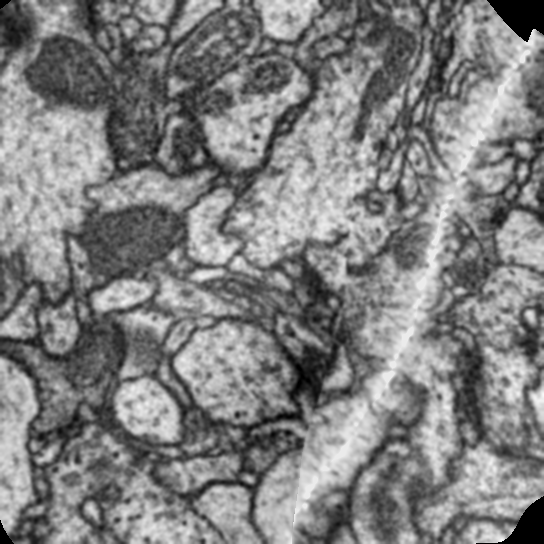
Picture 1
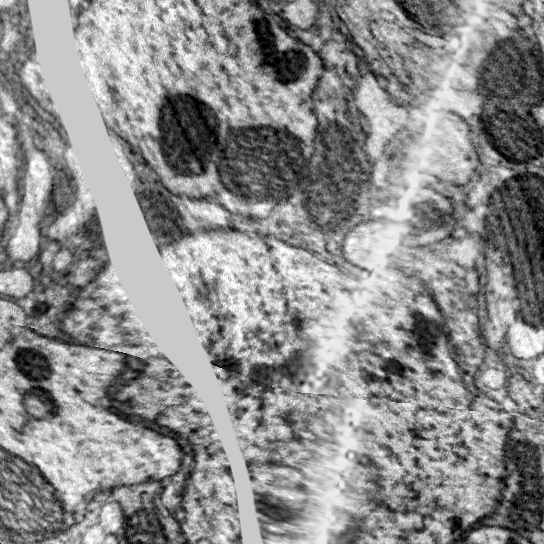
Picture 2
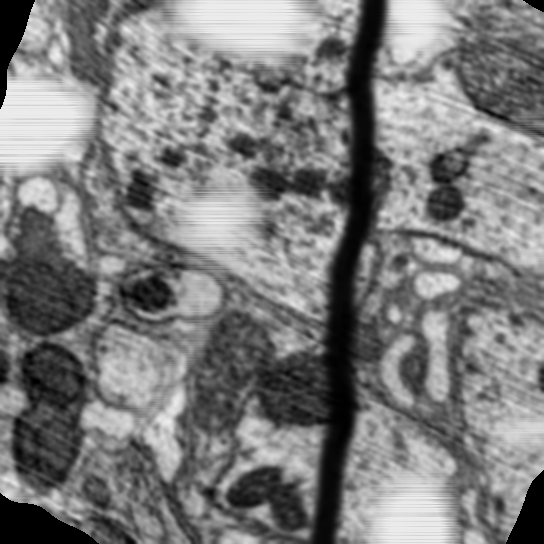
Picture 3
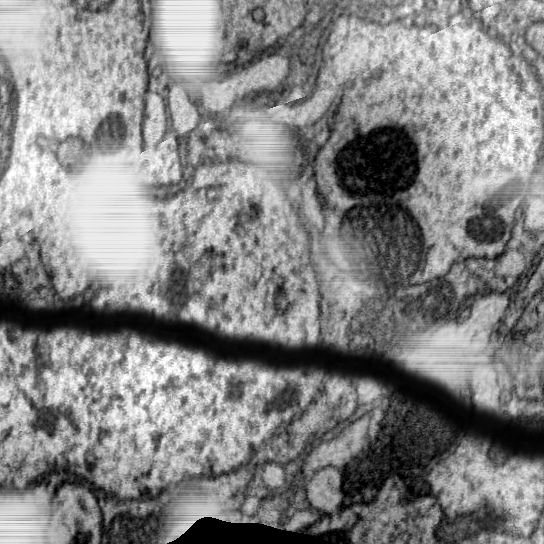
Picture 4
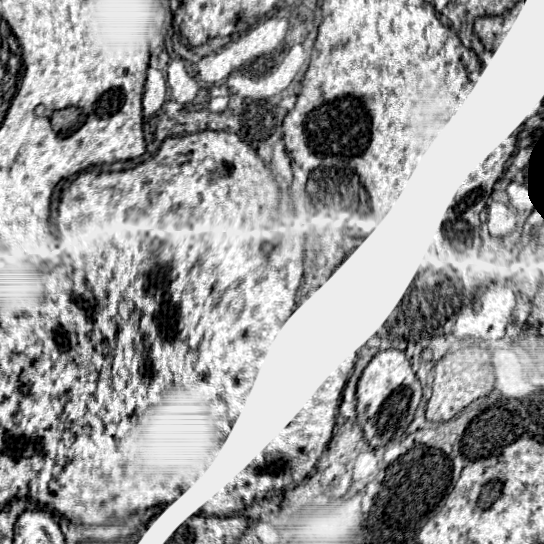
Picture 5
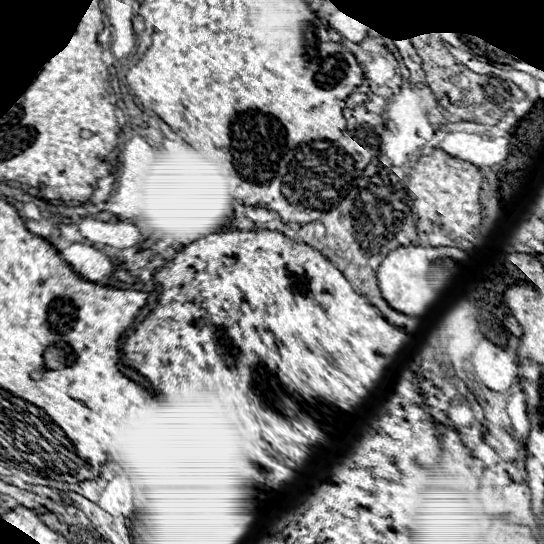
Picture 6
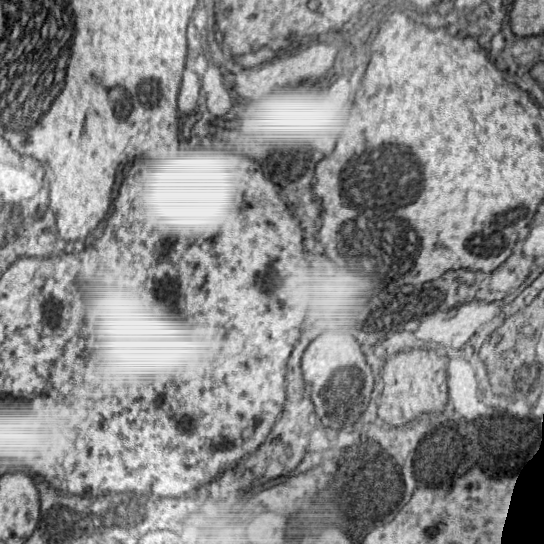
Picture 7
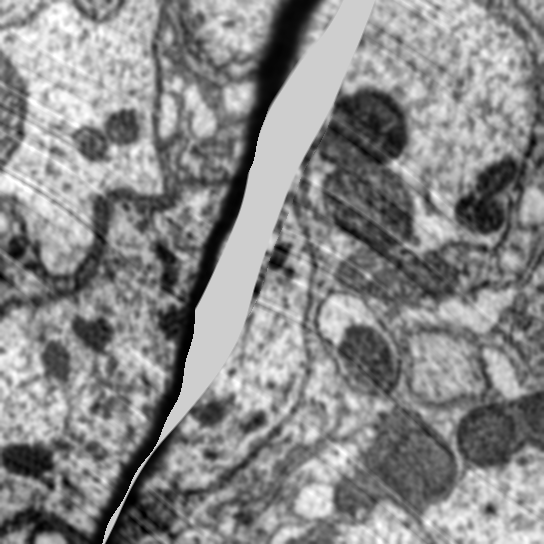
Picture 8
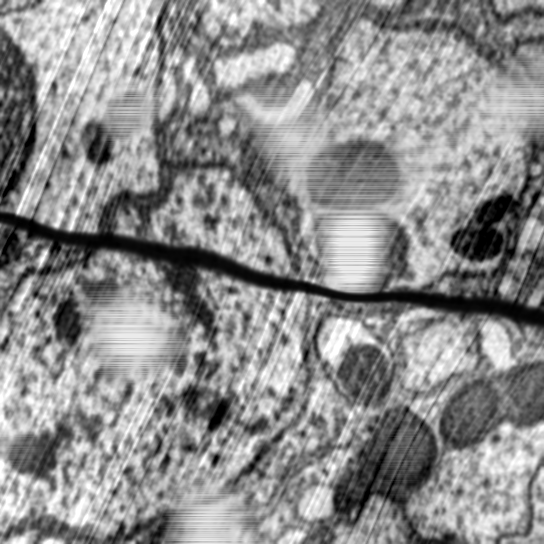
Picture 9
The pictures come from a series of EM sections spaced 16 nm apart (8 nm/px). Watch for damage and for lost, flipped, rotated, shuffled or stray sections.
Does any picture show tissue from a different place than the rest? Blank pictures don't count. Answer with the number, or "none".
1

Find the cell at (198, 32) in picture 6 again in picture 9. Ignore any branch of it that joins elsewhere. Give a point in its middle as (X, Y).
(416, 162)

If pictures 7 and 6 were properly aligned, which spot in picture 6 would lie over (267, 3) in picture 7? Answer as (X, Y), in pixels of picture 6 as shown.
(58, 159)

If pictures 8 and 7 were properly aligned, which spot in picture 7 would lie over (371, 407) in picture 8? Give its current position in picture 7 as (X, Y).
(337, 442)

